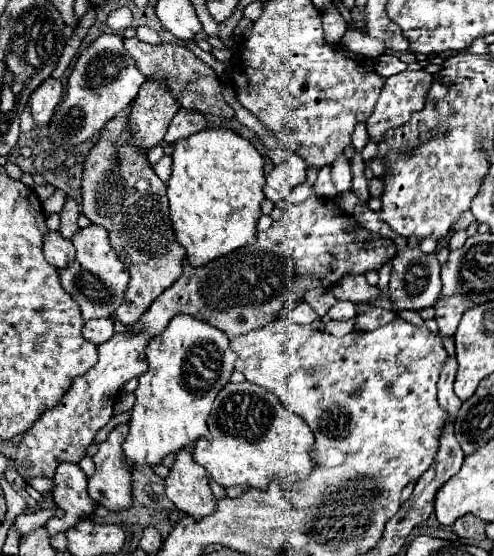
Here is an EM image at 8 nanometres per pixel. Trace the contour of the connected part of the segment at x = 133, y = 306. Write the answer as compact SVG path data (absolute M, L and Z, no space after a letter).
M128 106L128 110L122 110L120 114L116 114L116 118L112 118L112 122L108 122L104 126L98 142L90 148L90 152L86 156L84 172L82 172L82 212L86 218L90 218L92 224L98 224L108 230L112 246L116 248L118 256L124 260L124 264L130 272L128 292L126 292L122 306L116 310L114 320L132 326L150 308L150 304L156 300L156 296L160 296L168 286L172 286L176 282L176 278L180 278L182 262L184 262L184 248L176 244L174 232L170 226L166 184L154 174L154 170L146 158L146 150L140 150L140 148L132 146L132 142L130 142L132 134L128 134L128 114L130 114L130 106Z

